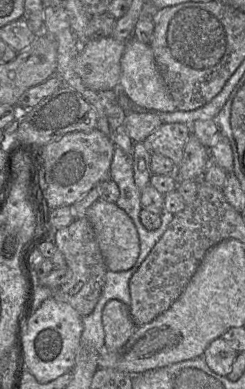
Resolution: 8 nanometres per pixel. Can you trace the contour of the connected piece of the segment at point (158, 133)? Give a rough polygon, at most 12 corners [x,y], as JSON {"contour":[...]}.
{"contour":[[162,123],[143,141],[150,153],[182,161],[191,125]]}

